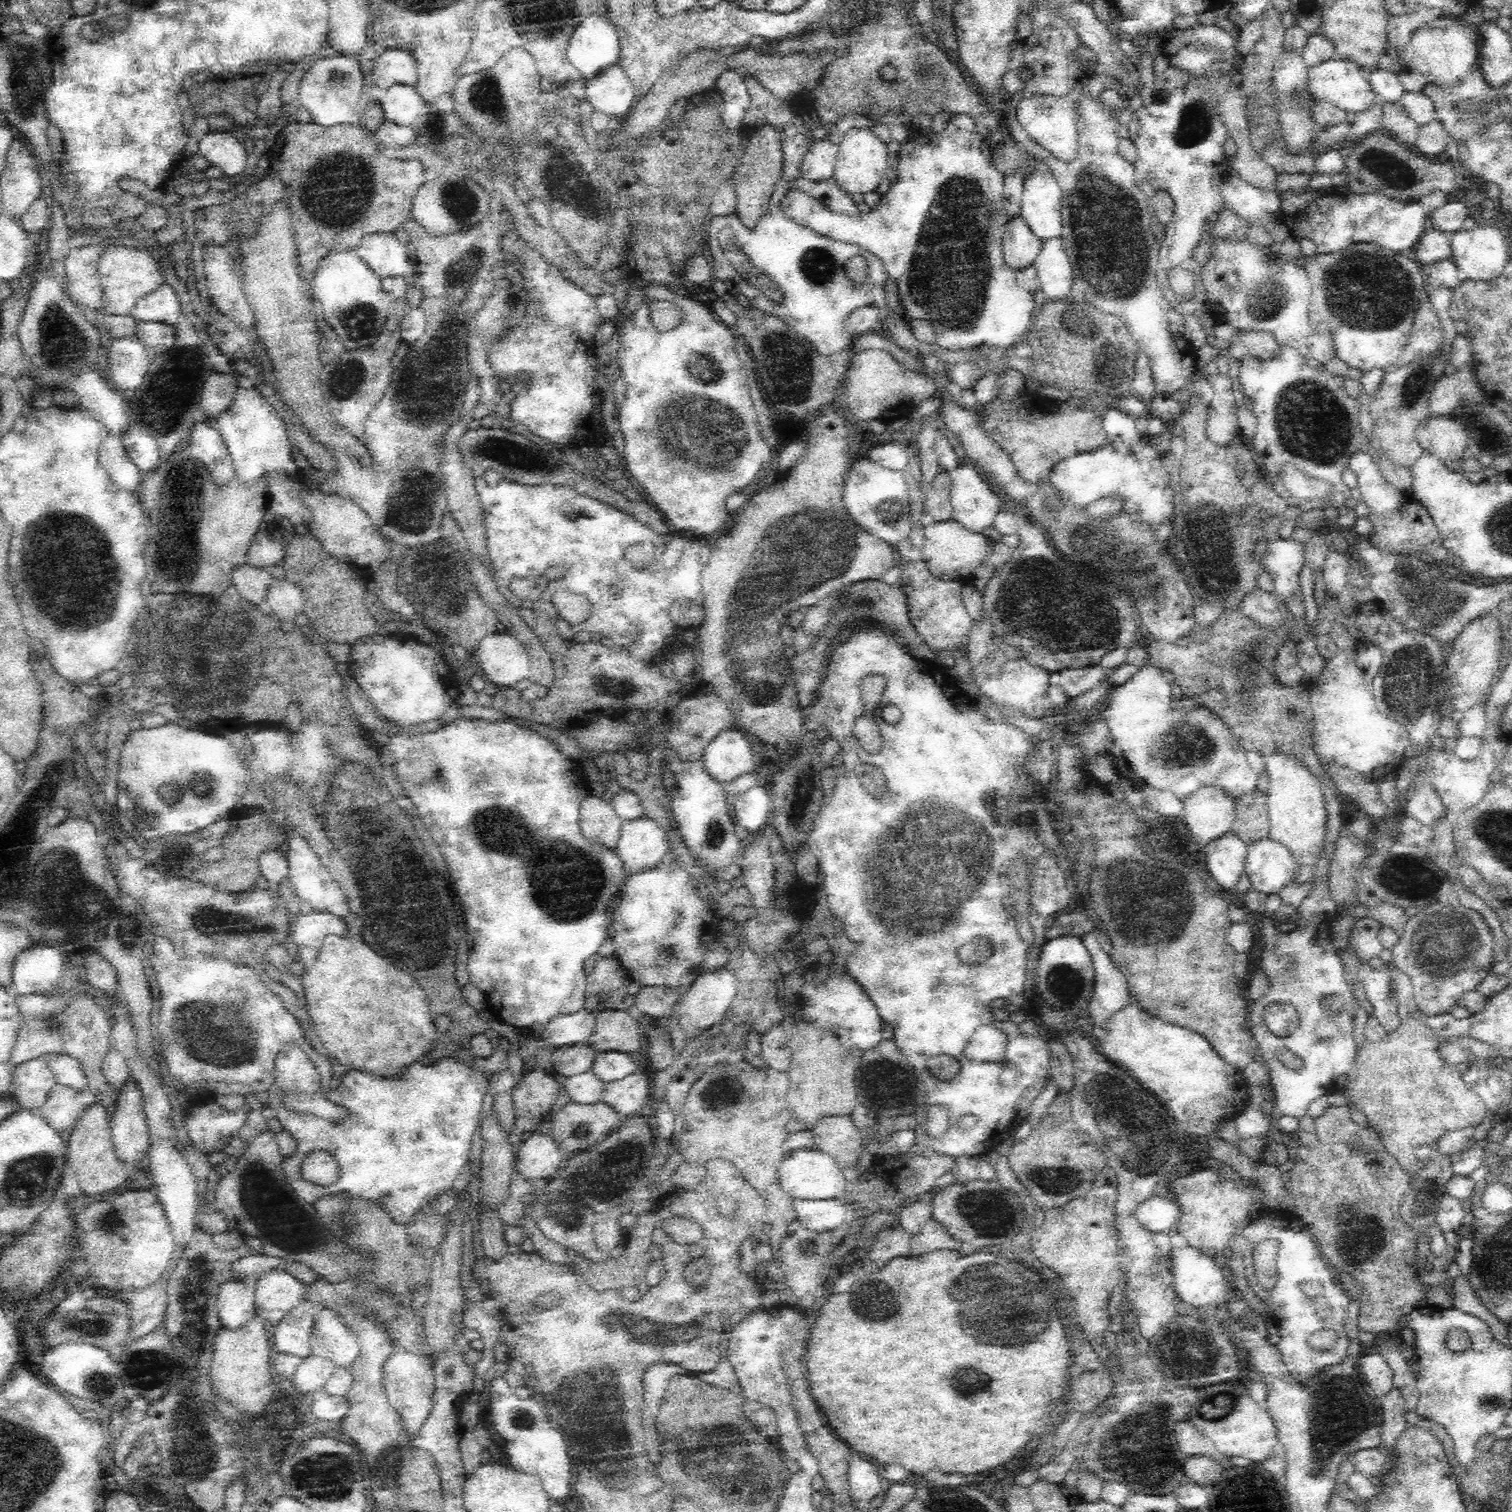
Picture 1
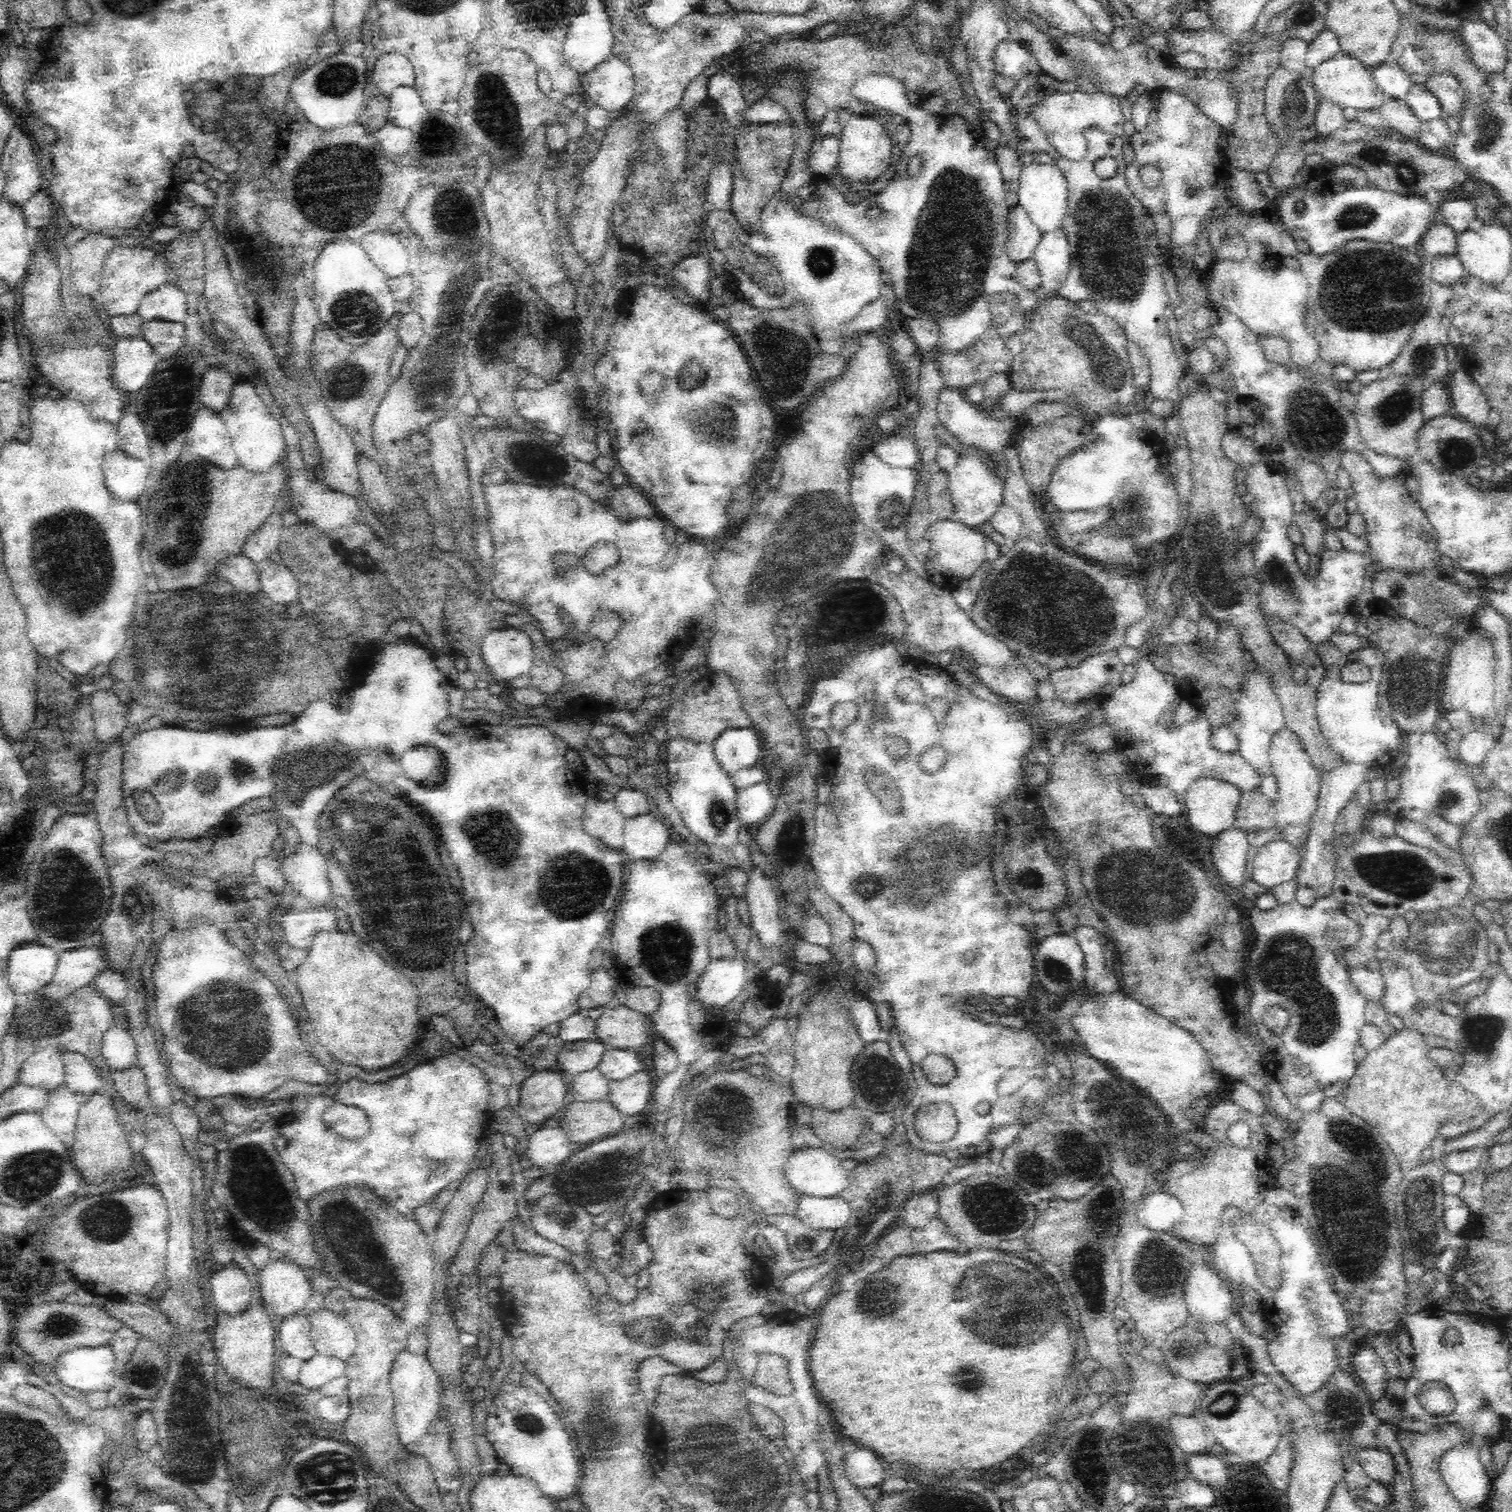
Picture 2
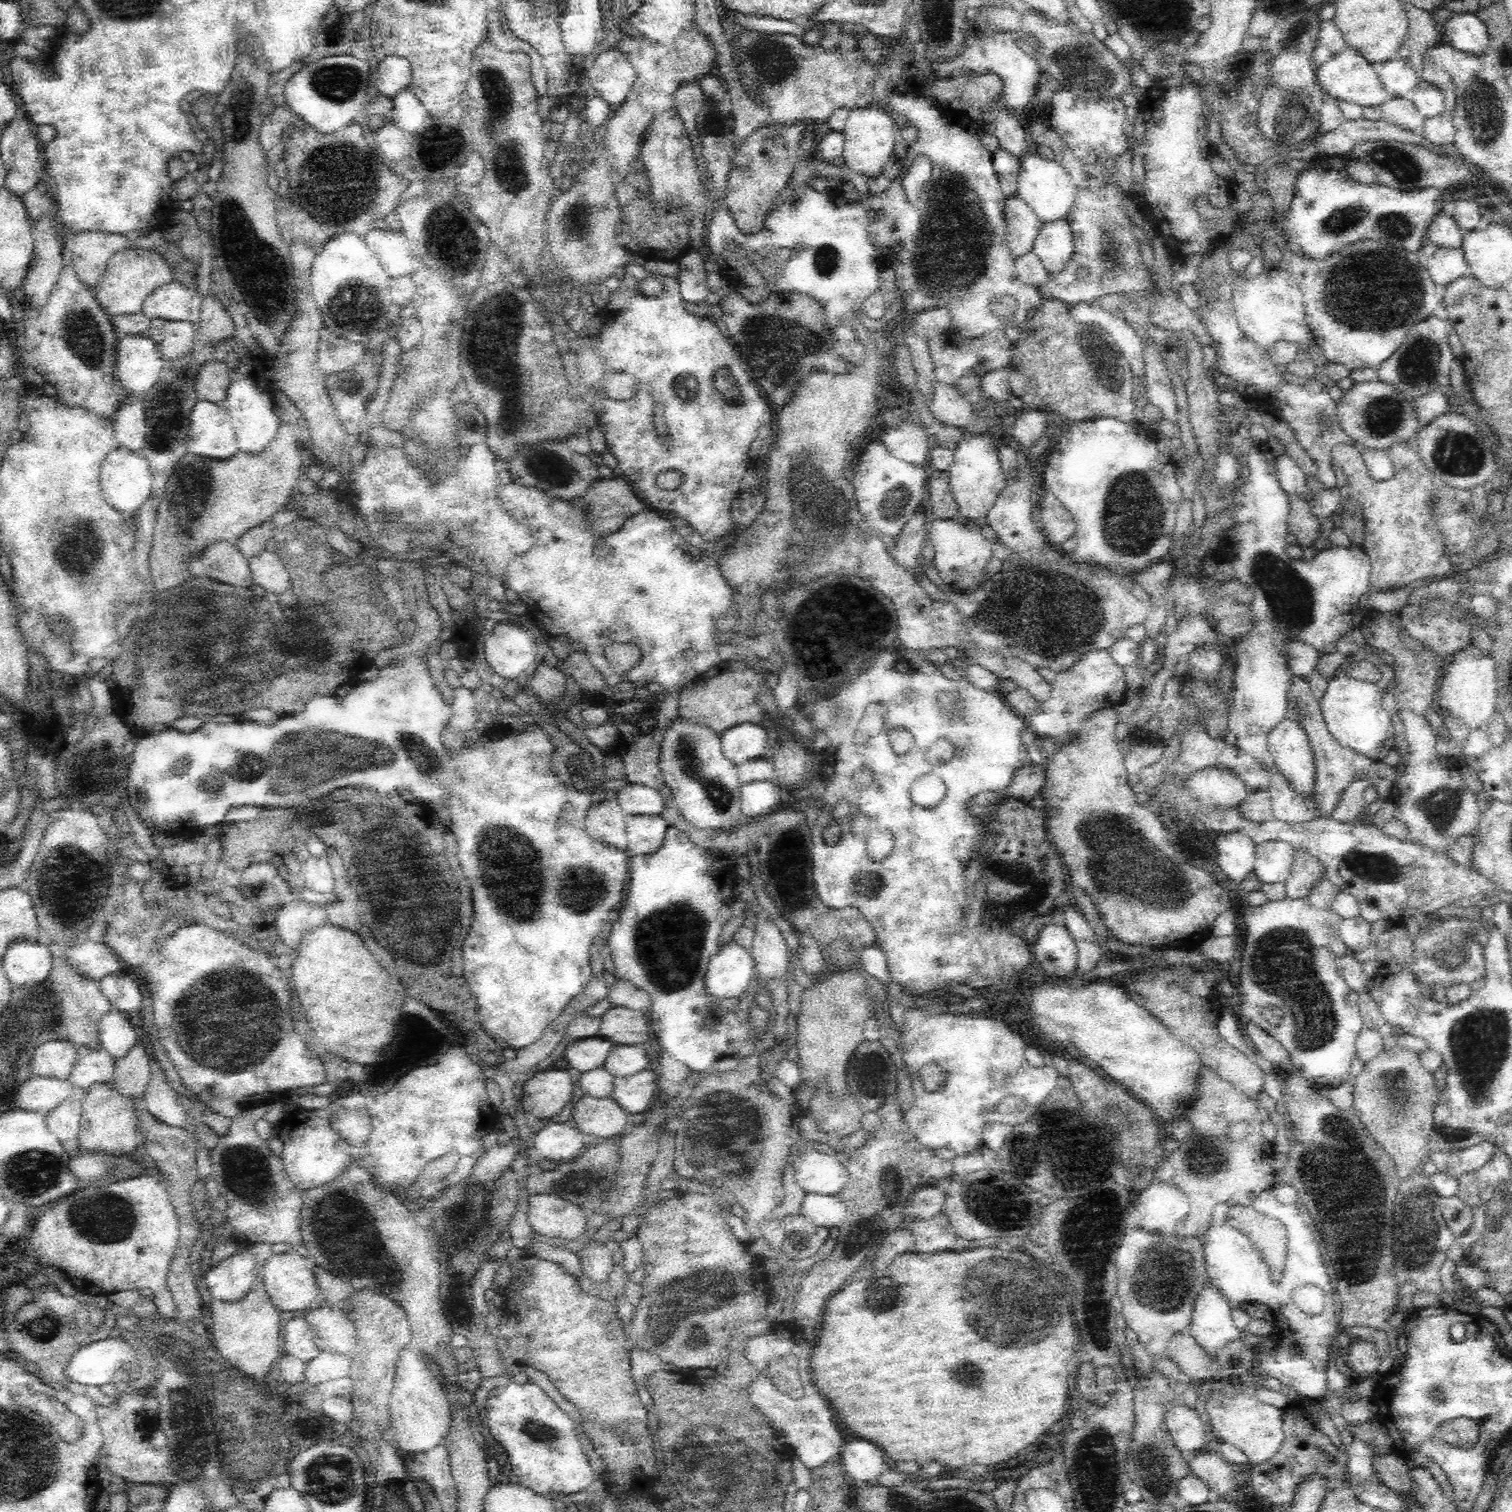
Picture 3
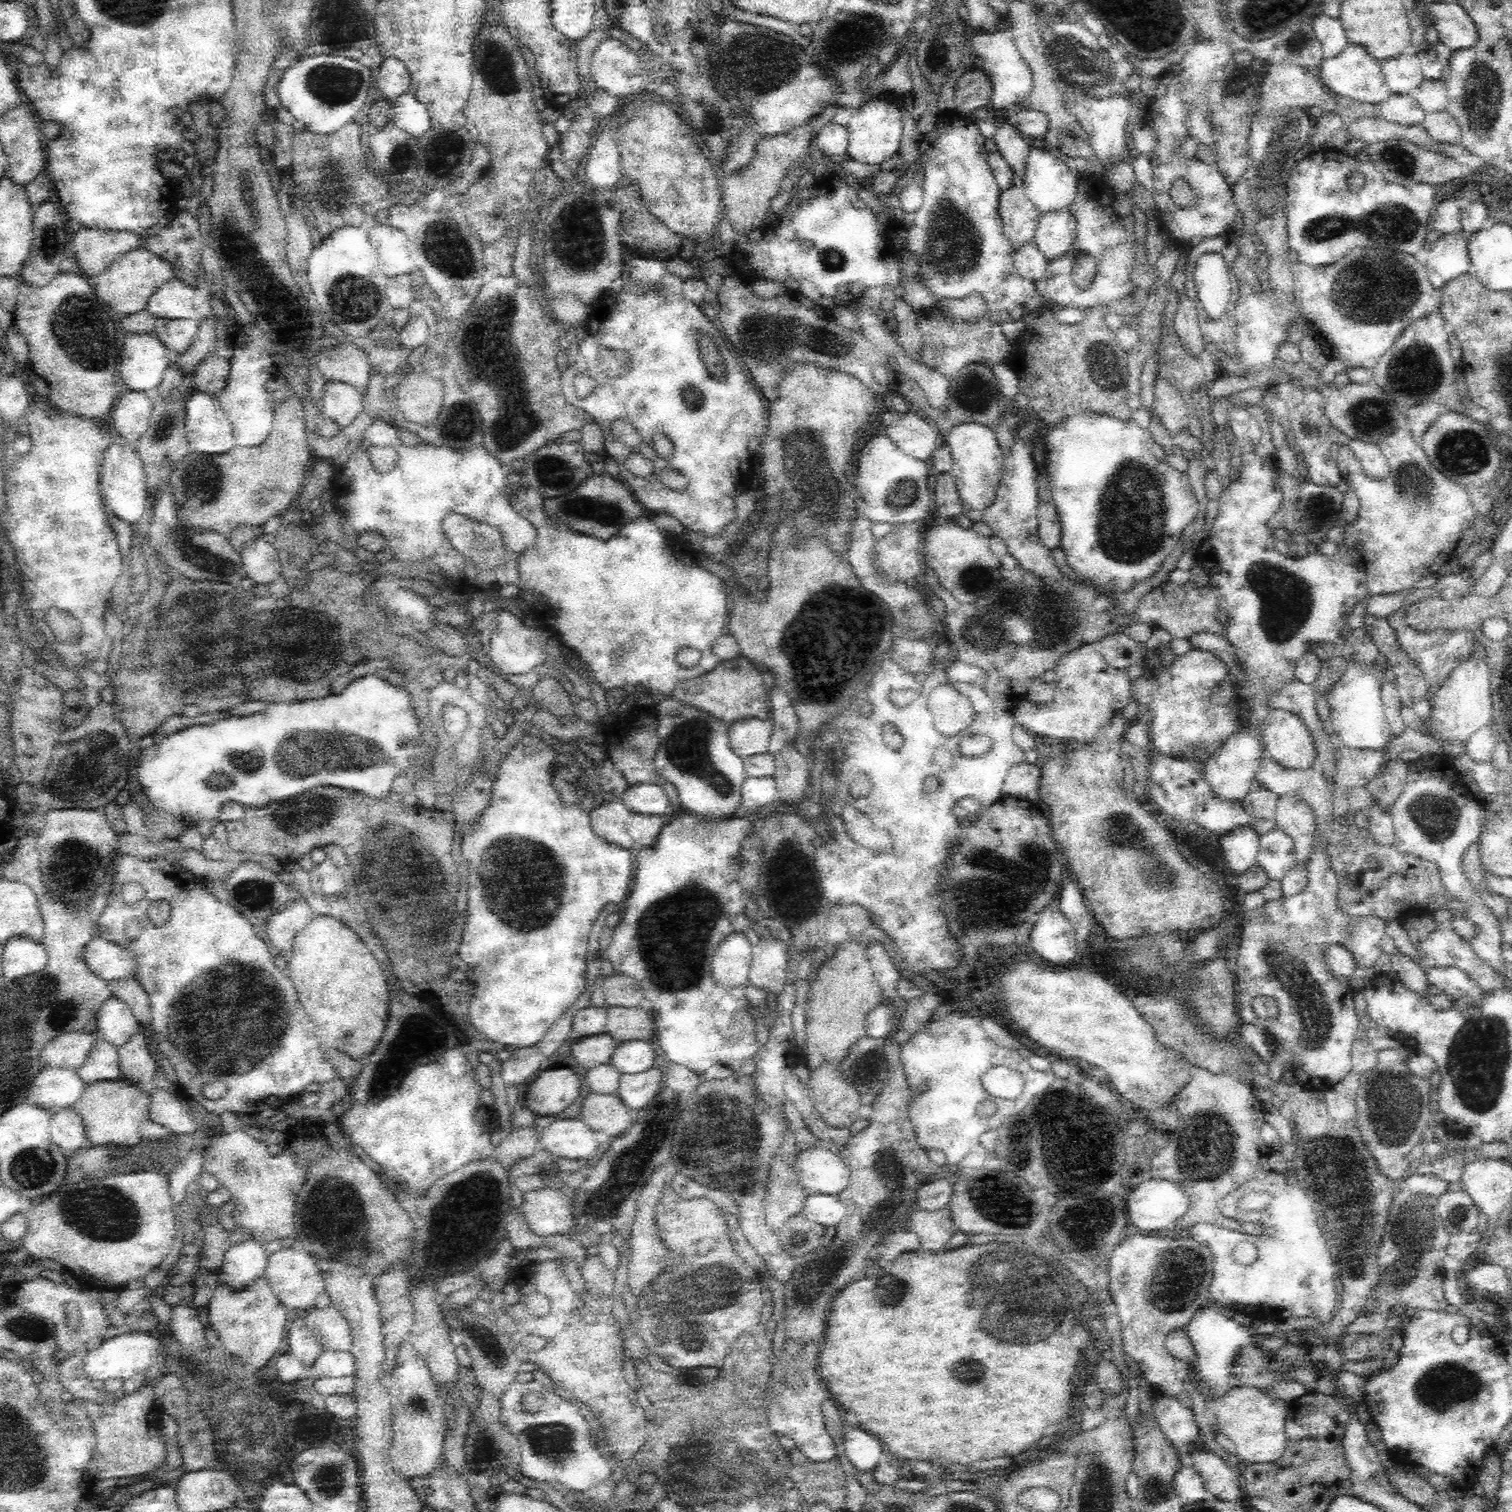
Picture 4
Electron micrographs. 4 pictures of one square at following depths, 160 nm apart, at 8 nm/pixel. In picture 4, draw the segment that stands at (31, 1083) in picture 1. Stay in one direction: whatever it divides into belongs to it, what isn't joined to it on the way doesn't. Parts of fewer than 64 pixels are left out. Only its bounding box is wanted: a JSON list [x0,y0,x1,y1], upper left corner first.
[40,1029,100,1071]

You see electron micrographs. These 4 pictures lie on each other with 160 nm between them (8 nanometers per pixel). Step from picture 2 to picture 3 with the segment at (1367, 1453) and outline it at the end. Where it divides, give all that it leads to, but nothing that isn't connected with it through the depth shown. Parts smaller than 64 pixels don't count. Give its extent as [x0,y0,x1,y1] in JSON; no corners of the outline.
[1372,1452,1414,1496]

